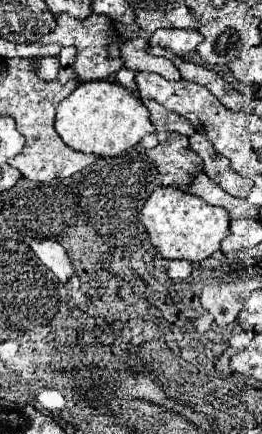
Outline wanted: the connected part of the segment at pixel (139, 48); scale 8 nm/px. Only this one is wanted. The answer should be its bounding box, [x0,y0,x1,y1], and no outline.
[120,39,180,81]

